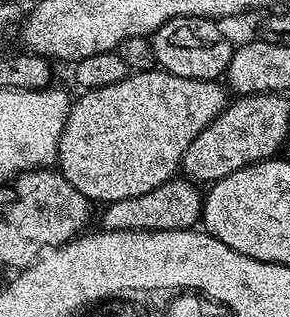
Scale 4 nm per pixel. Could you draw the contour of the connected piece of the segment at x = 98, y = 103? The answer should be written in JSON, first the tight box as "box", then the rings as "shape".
{"box":[59,69,227,205],"shape":[[[160,69],[135,71],[115,85],[85,91],[72,100],[63,137],[59,137],[59,170],[97,205],[151,193],[178,174],[187,145],[227,106],[225,95],[220,82],[175,77]]]}

